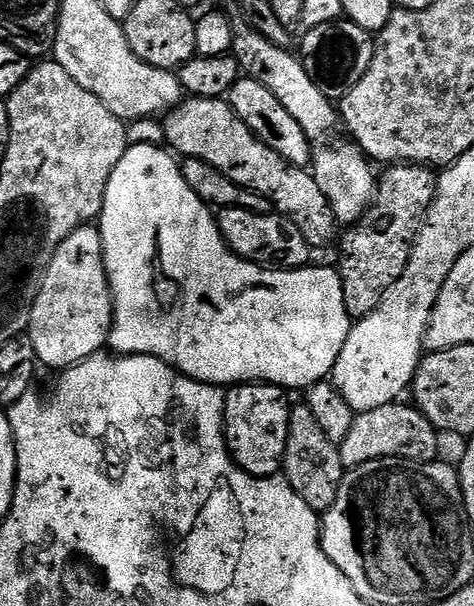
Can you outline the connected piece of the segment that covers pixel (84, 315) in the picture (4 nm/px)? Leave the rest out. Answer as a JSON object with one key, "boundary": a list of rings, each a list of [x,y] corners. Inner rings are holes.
{"boundary":[[[98,225],[78,226],[55,249],[31,309],[29,336],[33,340],[36,359],[42,365],[44,362],[52,366],[55,372],[76,366],[108,345],[114,318],[115,304],[111,301],[111,285],[107,279]]]}

